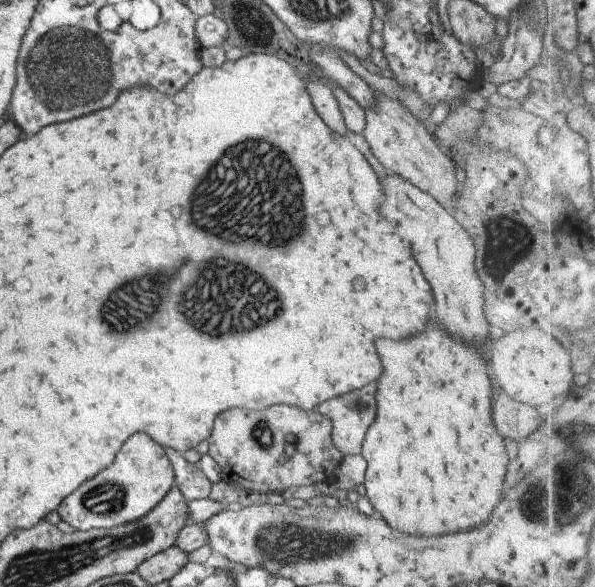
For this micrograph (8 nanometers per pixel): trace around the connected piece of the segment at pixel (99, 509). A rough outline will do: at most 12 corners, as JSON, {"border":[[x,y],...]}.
{"border":[[136,433],[57,512],[76,531],[150,513],[174,486],[166,449]]}

